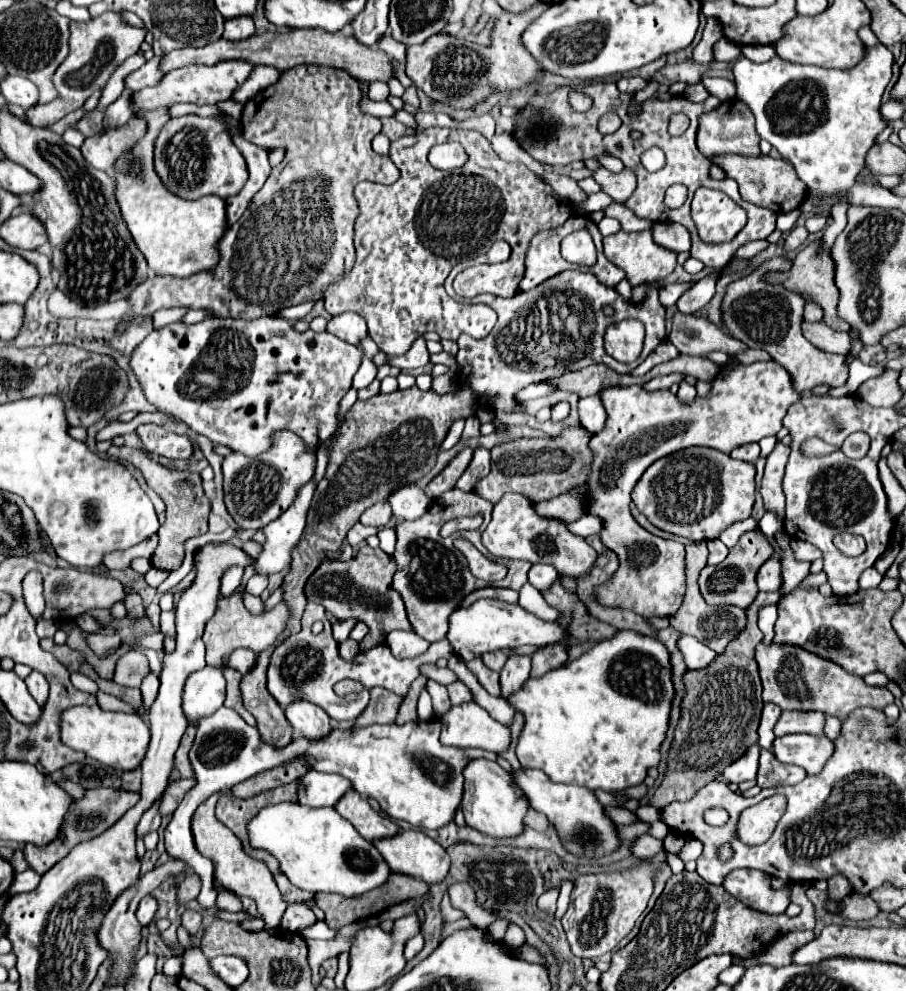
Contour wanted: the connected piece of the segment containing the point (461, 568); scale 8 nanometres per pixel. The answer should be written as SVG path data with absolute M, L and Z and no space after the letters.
M457 487L449 489L441 497L437 497L431 505L431 509L415 519L415 521L399 521L395 527L397 533L397 547L393 553L393 559L397 563L397 573L393 577L393 589L403 597L409 623L417 635L421 635L427 641L439 641L445 639L447 625L449 625L449 613L453 613L461 599L471 593L473 589L497 585L497 587L511 587L521 589L527 583L527 571L531 567L529 561L522 560L498 560L508 568L507 579L497 583L487 583L471 575L465 557L453 547L453 537L443 539L439 535L441 523L447 523L453 517L473 517L477 513L483 513L483 525L489 523L493 511L493 503L481 499L475 491L461 491Z

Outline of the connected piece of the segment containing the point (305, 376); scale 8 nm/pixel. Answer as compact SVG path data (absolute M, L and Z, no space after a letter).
M209 317L201 323L195 323L195 325L185 325L185 323L171 323L163 329L157 329L157 331L151 331L131 353L131 359L129 359L129 367L131 367L131 373L137 377L139 385L141 385L141 391L145 395L145 399L149 403L153 403L157 407L157 411L161 413L167 413L183 423L187 423L187 427L199 435L205 435L209 437L215 445L225 445L237 453L243 453L247 457L257 457L261 455L263 451L267 451L273 443L273 433L277 431L291 431L295 433L297 437L303 439L303 443L307 445L309 451L317 451L319 445L323 445L335 431L337 431L337 425L339 425L339 403L341 399L347 395L347 391L351 389L351 381L353 381L353 375L357 373L359 365L361 365L361 359L363 359L363 351L355 345L349 345L337 337L333 337L331 333L323 331L323 333L315 333L315 331L307 331L307 333L297 333L293 329L293 325L283 319L283 317L261 317L257 321L245 321L245 319L231 319L231 317Z

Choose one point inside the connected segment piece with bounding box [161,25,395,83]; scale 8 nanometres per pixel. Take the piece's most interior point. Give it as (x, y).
(340, 50)

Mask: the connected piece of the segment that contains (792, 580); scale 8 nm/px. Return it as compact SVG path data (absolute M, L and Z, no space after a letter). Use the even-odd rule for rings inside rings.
M779 529L779 531L773 535L773 539L775 539L775 543L777 543L779 549L781 549L781 559L779 559L779 561L781 561L783 585L781 585L779 593L785 595L785 593L791 593L793 589L797 589L799 583L809 575L809 563L795 559L793 549L789 547L789 539L791 539L791 537L789 537L783 529Z

